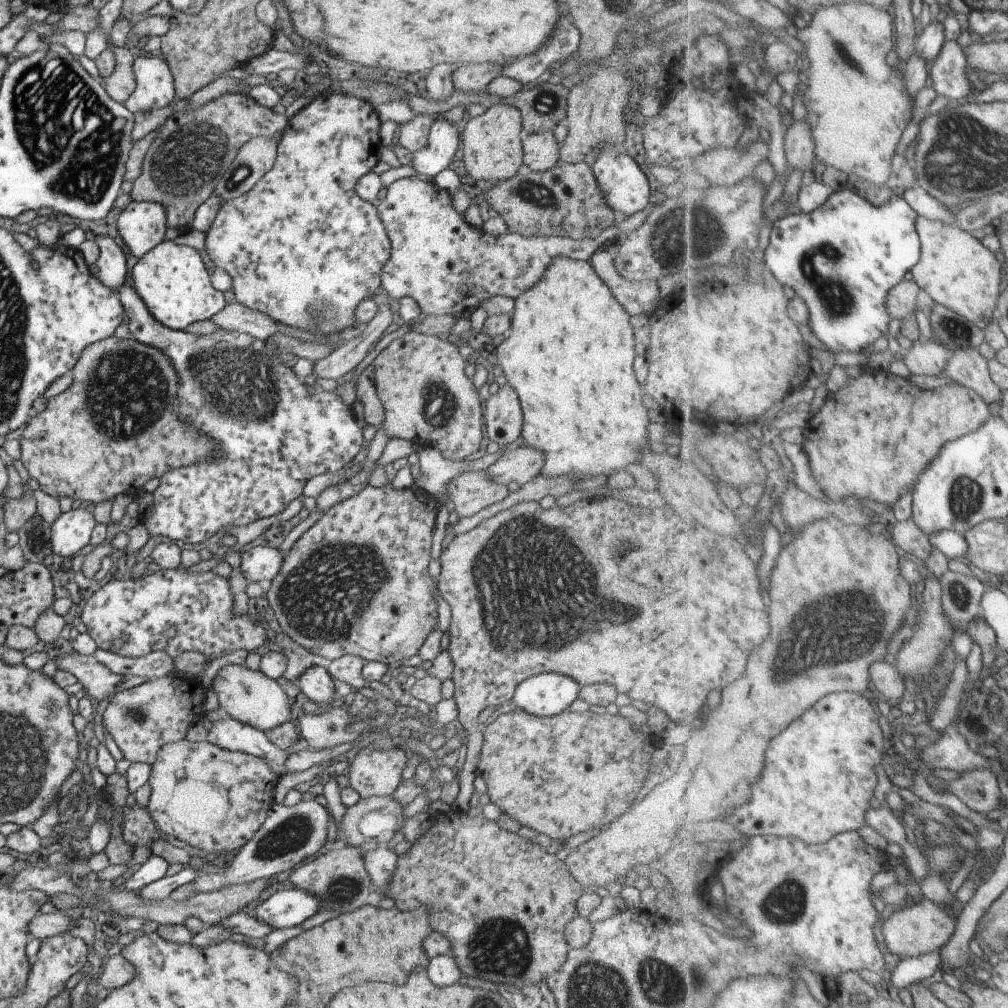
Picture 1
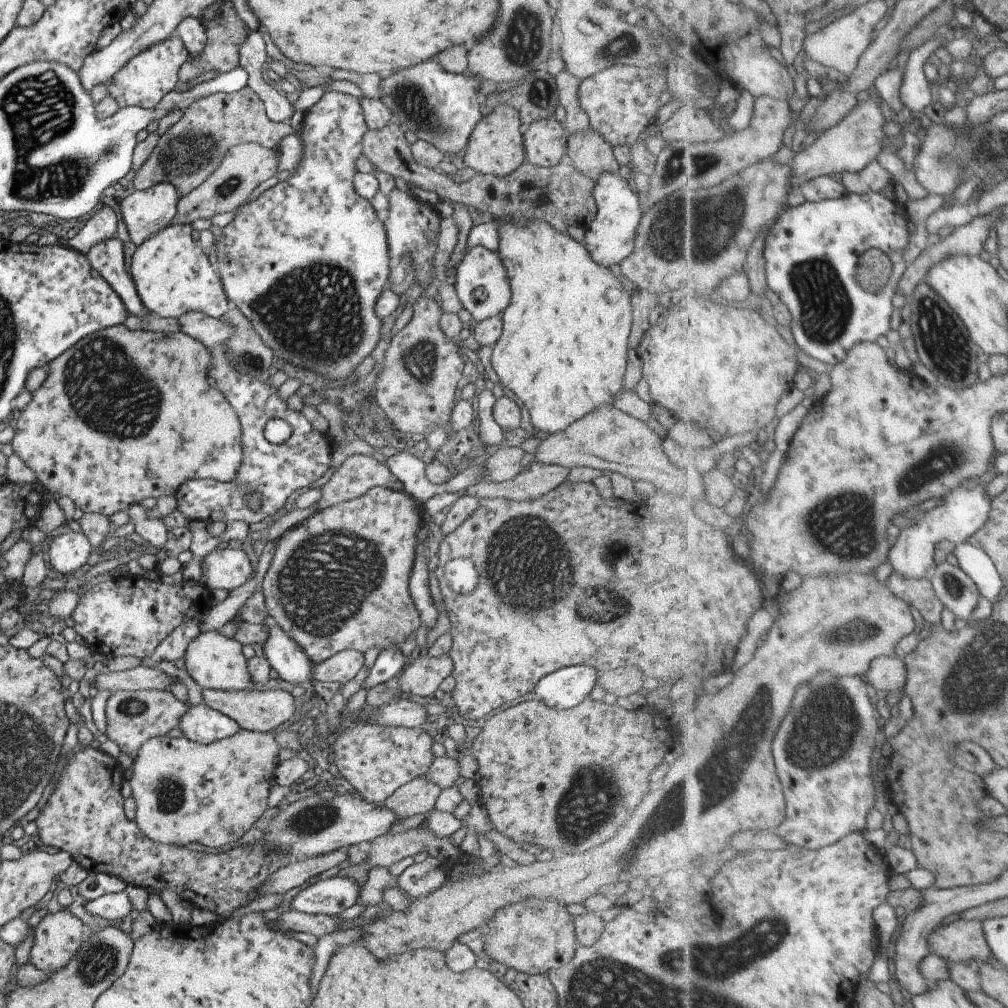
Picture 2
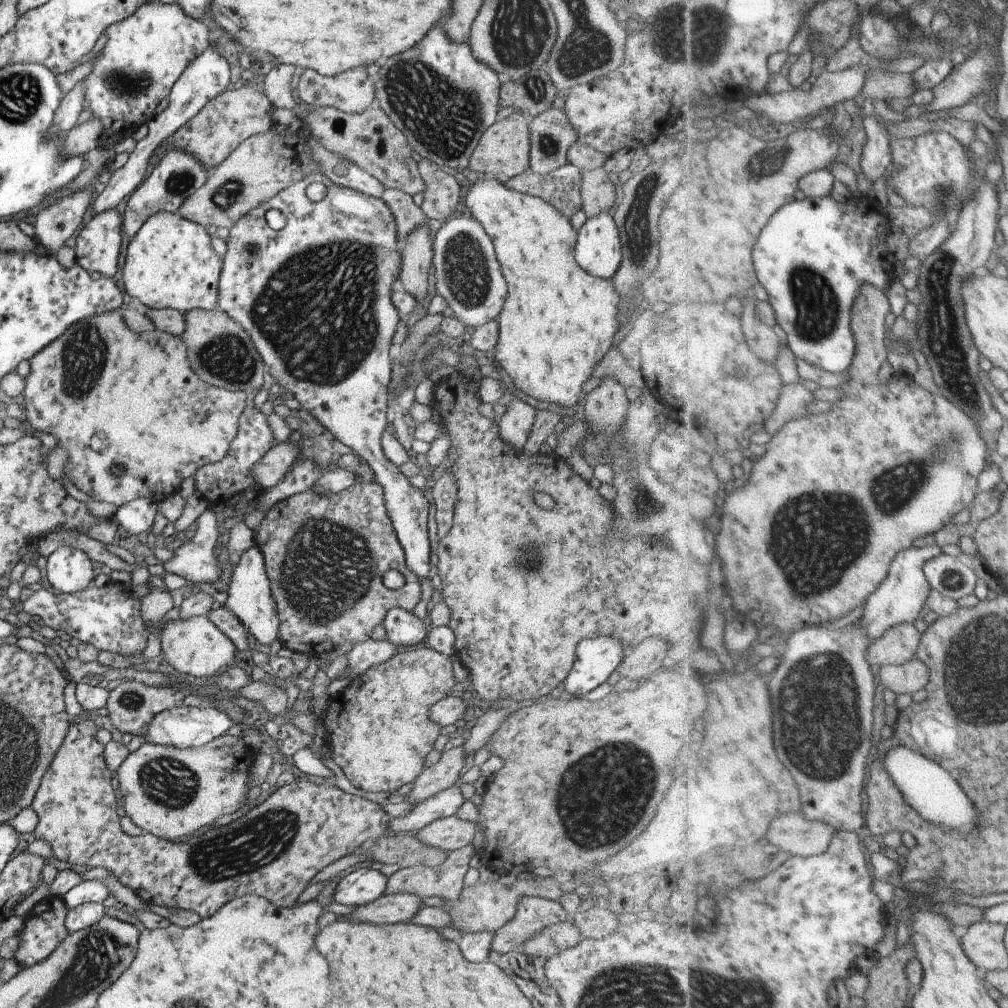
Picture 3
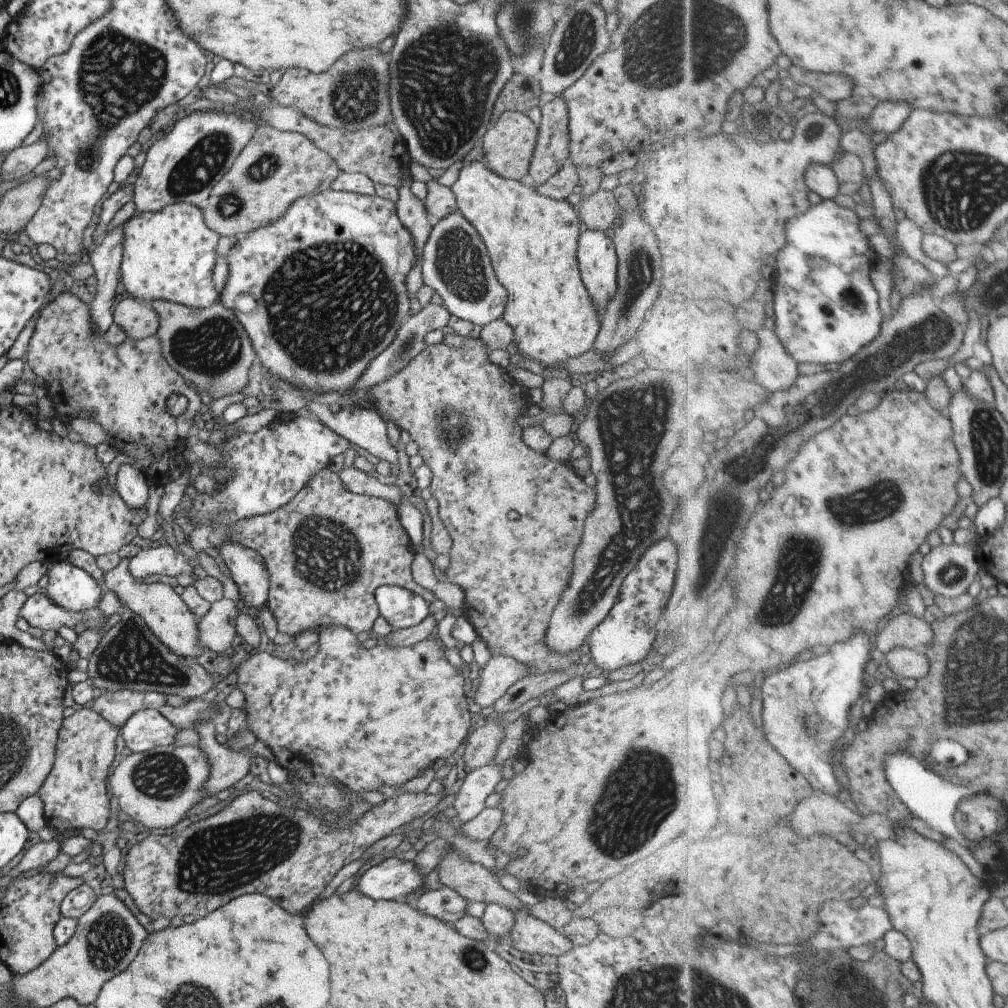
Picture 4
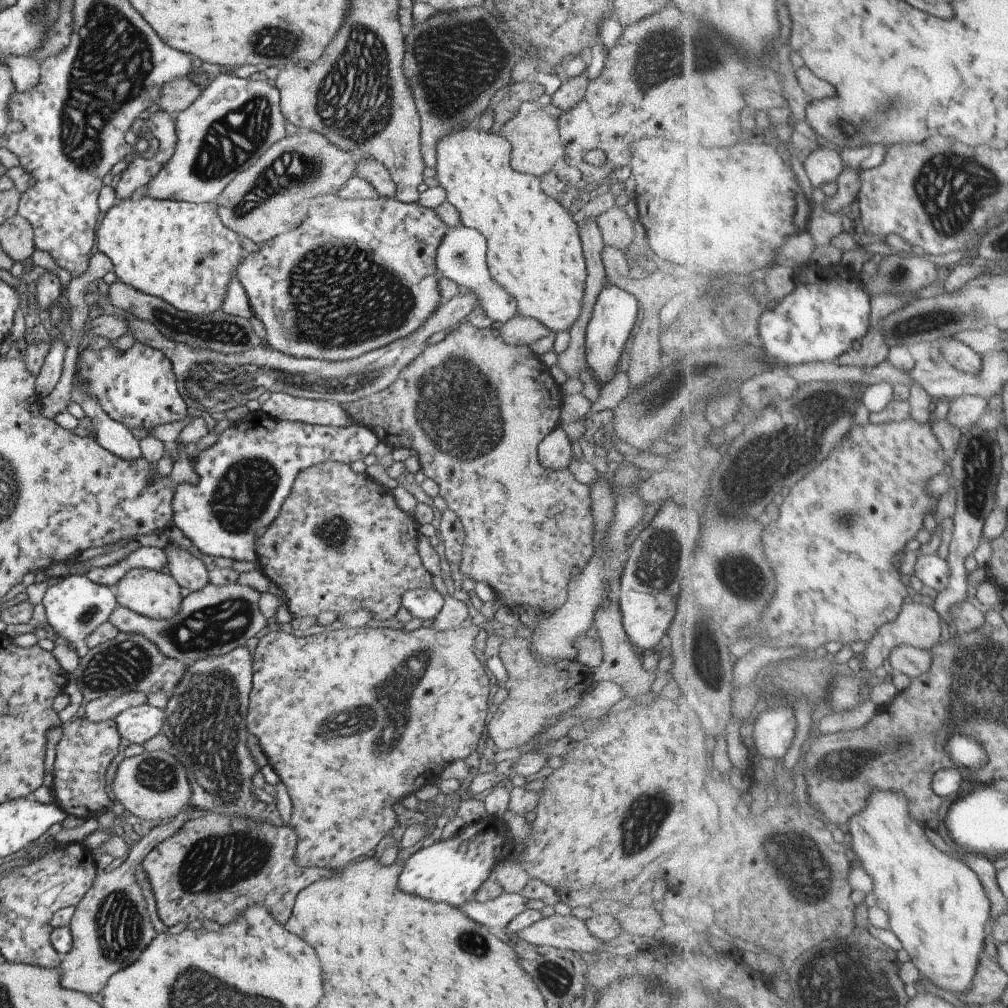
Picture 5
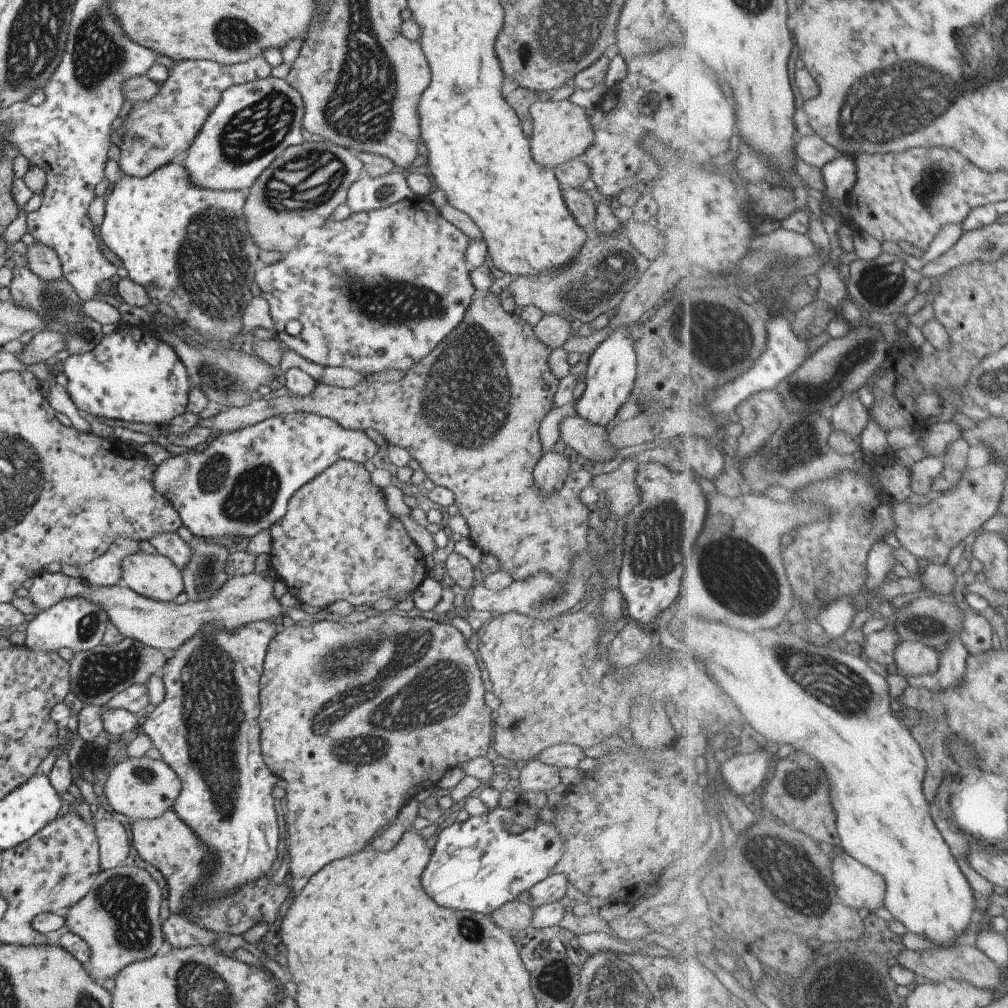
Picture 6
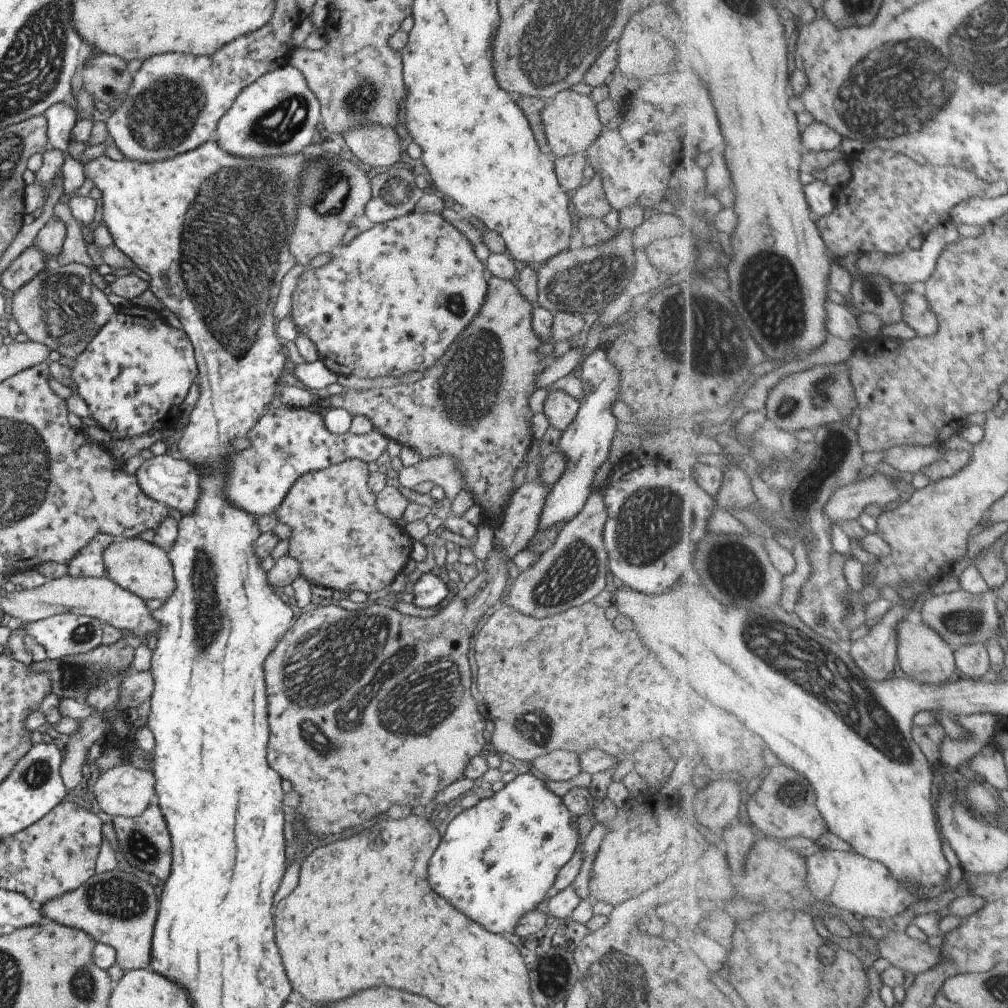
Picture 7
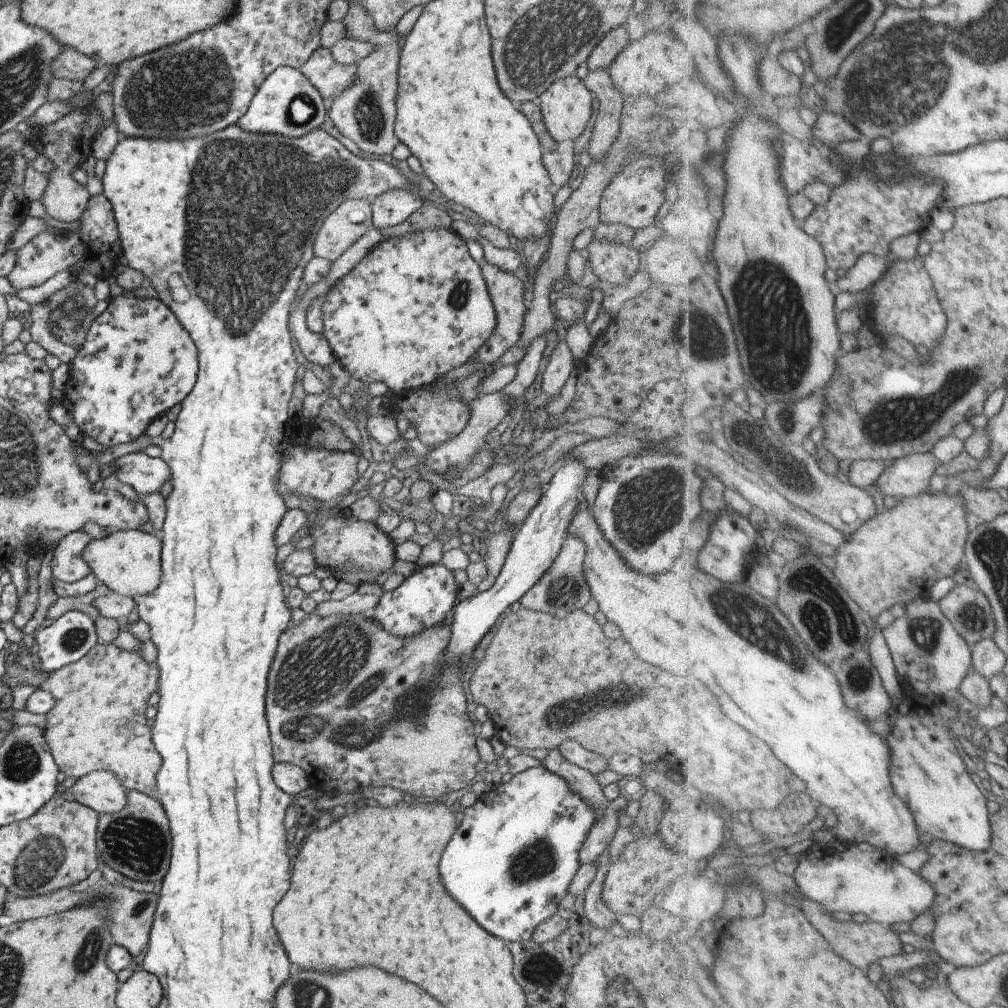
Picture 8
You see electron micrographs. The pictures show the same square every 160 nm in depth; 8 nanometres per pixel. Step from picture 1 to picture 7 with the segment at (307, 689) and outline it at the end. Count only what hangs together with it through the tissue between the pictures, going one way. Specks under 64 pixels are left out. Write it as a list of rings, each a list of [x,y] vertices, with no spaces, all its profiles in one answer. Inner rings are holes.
[[[279,404],[268,407],[245,434],[248,448],[227,452],[227,460],[223,460],[223,466],[227,466],[227,476],[223,476],[223,502],[257,519],[279,508],[291,484],[297,482],[299,476],[349,459],[367,464],[375,461],[385,450],[388,439],[379,431],[372,429],[363,435],[348,431],[331,434],[324,426],[324,415],[325,411],[315,404],[305,408]],[[166,454],[153,456],[149,460],[141,462],[134,474],[139,489],[149,499],[163,504],[167,508],[173,508],[183,516],[189,512],[195,512],[195,506],[199,504],[199,472],[195,464],[189,464],[187,460],[174,460]]]

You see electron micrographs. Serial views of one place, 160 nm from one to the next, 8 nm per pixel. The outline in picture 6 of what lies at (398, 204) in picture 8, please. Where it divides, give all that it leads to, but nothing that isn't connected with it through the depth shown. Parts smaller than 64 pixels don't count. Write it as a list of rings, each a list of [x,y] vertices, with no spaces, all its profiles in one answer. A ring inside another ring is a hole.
[[[399,170],[375,178],[361,174],[345,190],[345,204],[351,213],[359,213],[375,208],[387,208],[388,205],[414,197],[405,178],[406,174]]]

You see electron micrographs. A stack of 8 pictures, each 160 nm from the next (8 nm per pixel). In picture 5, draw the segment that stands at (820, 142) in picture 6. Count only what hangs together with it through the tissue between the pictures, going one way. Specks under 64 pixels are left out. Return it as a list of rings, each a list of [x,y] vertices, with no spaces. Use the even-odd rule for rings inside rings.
[[[830,144],[821,146],[814,151],[804,164],[811,183],[815,186],[822,186],[835,182],[841,172],[844,171],[841,151]]]

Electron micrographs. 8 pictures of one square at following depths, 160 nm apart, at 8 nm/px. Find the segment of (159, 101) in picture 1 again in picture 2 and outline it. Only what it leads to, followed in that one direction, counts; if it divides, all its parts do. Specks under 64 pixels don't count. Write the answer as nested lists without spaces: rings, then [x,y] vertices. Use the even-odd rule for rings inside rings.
[[[175,32],[165,40],[153,43],[129,57],[117,72],[113,74],[106,85],[106,96],[111,97],[119,107],[139,107],[150,109],[154,107],[163,95],[176,88],[178,84],[179,67],[186,61],[187,54]]]

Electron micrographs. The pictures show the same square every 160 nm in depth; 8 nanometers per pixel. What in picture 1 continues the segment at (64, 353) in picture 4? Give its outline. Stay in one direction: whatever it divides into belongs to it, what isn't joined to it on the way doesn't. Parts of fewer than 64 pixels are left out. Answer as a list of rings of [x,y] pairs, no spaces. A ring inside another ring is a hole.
[[[111,335],[83,348],[69,372],[72,374],[72,381],[69,386],[53,398],[46,399],[45,408],[26,422],[26,425],[23,426],[23,432],[17,440],[20,446],[18,459],[25,467],[27,474],[38,482],[38,489],[41,492],[56,499],[68,496],[72,500],[79,500],[83,506],[93,506],[103,501],[111,501],[117,494],[132,494],[140,491],[141,486],[147,480],[151,480],[151,478],[159,479],[162,474],[171,469],[199,463],[212,452],[212,440],[208,439],[207,435],[196,435],[196,432],[191,431],[188,424],[180,419],[176,402],[176,392],[180,380],[175,369],[172,369],[170,360],[160,350],[145,343],[137,342],[130,337],[120,339]]]

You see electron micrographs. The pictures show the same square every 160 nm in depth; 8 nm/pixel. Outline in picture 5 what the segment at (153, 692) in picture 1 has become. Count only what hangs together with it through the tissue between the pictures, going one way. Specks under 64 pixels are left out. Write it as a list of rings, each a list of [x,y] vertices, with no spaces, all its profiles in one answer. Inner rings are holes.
[[[129,692],[120,696],[101,696],[85,702],[84,718],[89,722],[100,722],[115,719],[123,710],[146,702],[146,695],[141,692]]]

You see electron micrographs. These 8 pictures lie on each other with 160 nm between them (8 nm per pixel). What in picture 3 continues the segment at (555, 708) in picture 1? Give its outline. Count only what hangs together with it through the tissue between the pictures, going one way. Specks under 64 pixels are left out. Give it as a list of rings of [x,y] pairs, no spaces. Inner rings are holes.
[[[609,635],[580,640],[576,648],[579,652],[567,673],[563,691],[570,694],[571,699],[579,698],[579,694],[593,690],[607,680],[626,655],[622,642]]]

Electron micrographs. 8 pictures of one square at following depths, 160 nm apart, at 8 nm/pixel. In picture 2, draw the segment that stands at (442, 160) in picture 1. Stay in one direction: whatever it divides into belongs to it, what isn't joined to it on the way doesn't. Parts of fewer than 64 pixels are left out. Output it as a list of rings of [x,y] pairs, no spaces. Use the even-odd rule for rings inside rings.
[[[429,58],[411,68],[395,70],[380,77],[379,100],[391,113],[391,120],[403,125],[407,140],[419,140],[439,149],[444,156],[461,152],[466,147],[469,135],[482,117],[479,106],[482,95],[478,93],[480,81],[463,73],[447,72],[440,64]]]

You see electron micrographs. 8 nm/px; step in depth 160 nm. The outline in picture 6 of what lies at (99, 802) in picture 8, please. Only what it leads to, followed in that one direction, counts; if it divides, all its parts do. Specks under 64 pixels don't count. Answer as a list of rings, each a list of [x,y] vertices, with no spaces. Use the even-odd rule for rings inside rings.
[[[146,756],[126,757],[109,770],[101,796],[106,798],[106,804],[113,811],[131,820],[151,820],[159,818],[163,812],[171,809],[171,804],[177,800],[181,792],[181,782],[177,778],[175,772],[163,760],[151,760]]]

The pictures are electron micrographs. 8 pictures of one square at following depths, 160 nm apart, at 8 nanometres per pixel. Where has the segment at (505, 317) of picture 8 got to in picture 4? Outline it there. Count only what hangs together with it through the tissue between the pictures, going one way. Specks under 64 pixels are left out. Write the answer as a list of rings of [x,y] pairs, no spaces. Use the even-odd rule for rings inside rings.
[[[479,330],[472,333],[475,338],[463,337],[463,345],[453,347],[444,343],[427,345],[421,349],[395,376],[386,381],[373,385],[364,390],[364,398],[374,405],[375,412],[387,422],[393,422],[399,430],[409,433],[410,440],[418,446],[416,454],[422,458],[422,464],[431,471],[429,488],[432,492],[431,498],[438,502],[438,515],[441,522],[445,525],[451,539],[450,551],[445,559],[439,562],[444,572],[444,581],[457,584],[465,593],[465,610],[461,614],[473,626],[480,636],[485,640],[492,657],[503,655],[517,659],[525,668],[526,676],[543,674],[549,670],[559,673],[565,670],[572,662],[578,663],[577,649],[567,655],[560,655],[550,651],[542,642],[544,632],[548,627],[548,620],[560,599],[562,590],[566,587],[572,571],[572,556],[577,545],[581,542],[584,533],[584,522],[587,515],[592,511],[596,502],[596,493],[593,488],[585,485],[580,477],[568,464],[560,464],[559,461],[550,459],[543,453],[533,452],[522,439],[522,427],[517,424],[517,418],[522,416],[525,403],[528,403],[527,389],[519,385],[513,377],[510,377],[505,369],[497,367],[487,356],[490,349],[480,339]]]

